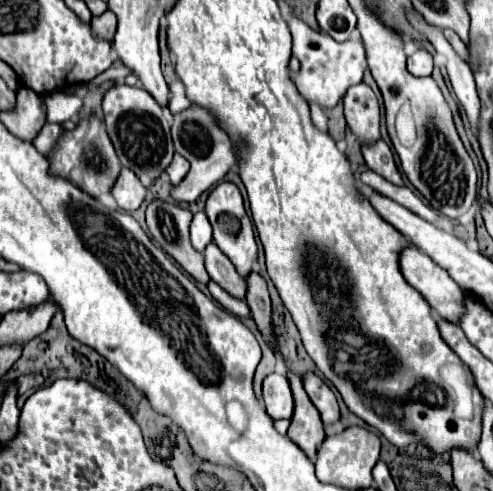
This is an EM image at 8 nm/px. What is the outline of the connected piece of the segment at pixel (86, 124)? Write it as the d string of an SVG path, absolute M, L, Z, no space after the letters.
M80 119L74 131L64 133L64 137L58 141L56 149L48 155L48 159L52 173L66 177L74 185L88 191L92 197L100 197L102 193L110 191L112 183L120 173L120 161L116 157L112 141L98 119Z

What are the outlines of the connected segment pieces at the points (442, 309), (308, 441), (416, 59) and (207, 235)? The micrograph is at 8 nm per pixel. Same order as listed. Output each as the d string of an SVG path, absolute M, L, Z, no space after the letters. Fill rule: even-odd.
M408 245L404 249L400 249L398 253L398 261L400 261L400 269L404 279L430 303L430 307L442 317L448 319L452 323L458 323L460 315L464 313L464 291L456 285L456 281L448 275L448 271L444 271L440 265L436 265L428 255L424 255L418 247Z
M288 373L288 381L294 393L294 417L288 429L288 437L308 455L310 461L316 459L316 451L324 441L324 427L320 421L320 413L314 407L314 403L308 399L302 379L294 373Z
M418 49L414 55L408 57L408 71L416 77L428 77L434 69L434 57L426 49Z
M204 211L196 213L194 219L192 219L192 225L190 225L190 241L192 241L192 247L196 251L204 251L204 247L212 241L212 227L210 227L208 217L204 215Z

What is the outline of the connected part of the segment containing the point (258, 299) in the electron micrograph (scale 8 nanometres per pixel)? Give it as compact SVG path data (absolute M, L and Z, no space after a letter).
M252 271L248 277L248 291L246 291L246 303L252 311L252 317L258 325L258 329L262 331L262 335L266 335L266 339L272 339L272 325L270 325L270 297L268 297L268 289L266 289L266 281Z

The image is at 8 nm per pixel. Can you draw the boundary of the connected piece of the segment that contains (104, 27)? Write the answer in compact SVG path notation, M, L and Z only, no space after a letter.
M104 11L104 15L92 17L90 23L92 23L94 31L104 39L112 39L116 33L116 15L112 11Z

